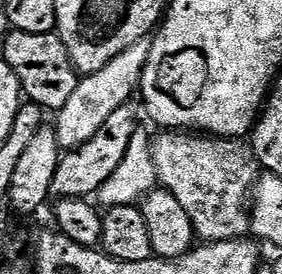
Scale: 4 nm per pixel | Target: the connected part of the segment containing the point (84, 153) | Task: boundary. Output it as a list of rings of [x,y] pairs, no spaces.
[[[132,104],[119,107],[99,131],[87,143],[83,143],[77,149],[70,149],[62,152],[59,167],[55,167],[55,179],[53,180],[52,196],[57,199],[66,197],[80,197],[89,199],[100,194],[103,183],[115,175],[119,163],[123,163],[123,155],[127,155],[127,147],[131,147],[131,139],[139,131],[137,125],[137,113],[133,110]]]

